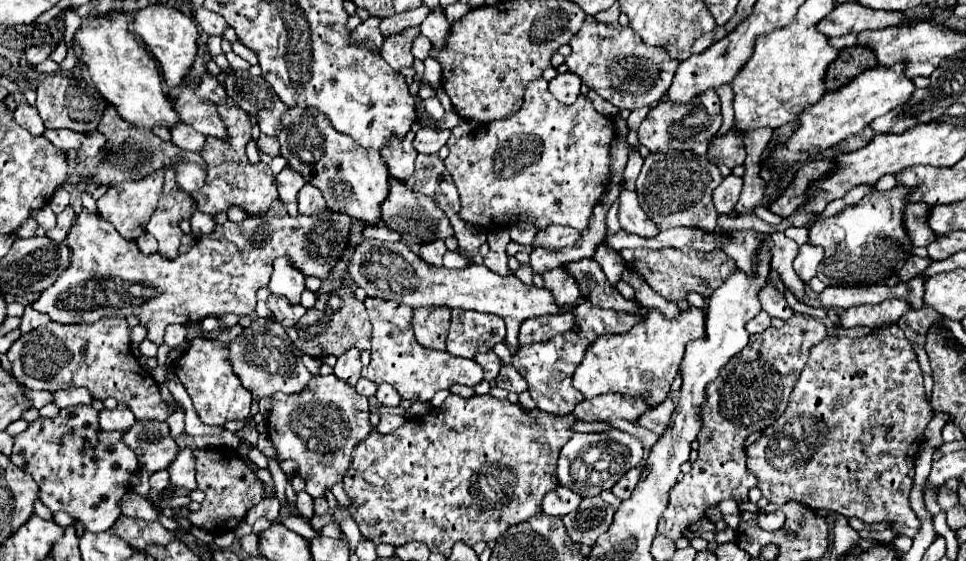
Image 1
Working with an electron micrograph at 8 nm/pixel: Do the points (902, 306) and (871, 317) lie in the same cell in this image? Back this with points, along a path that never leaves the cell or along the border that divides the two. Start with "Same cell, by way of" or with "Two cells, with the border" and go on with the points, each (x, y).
Same cell, by way of (886, 313)

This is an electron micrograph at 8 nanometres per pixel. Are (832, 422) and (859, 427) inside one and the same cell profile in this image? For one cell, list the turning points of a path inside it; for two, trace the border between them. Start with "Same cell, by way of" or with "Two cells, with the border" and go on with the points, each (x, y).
Same cell, by way of (848, 423)

